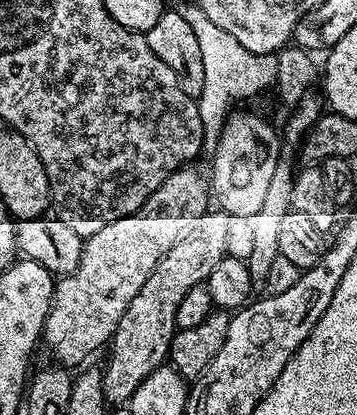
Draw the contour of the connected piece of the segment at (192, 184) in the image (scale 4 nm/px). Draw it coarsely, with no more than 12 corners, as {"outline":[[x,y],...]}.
{"outline":[[174,171],[136,213],[85,236],[42,326],[74,369],[113,339],[212,187]]}

